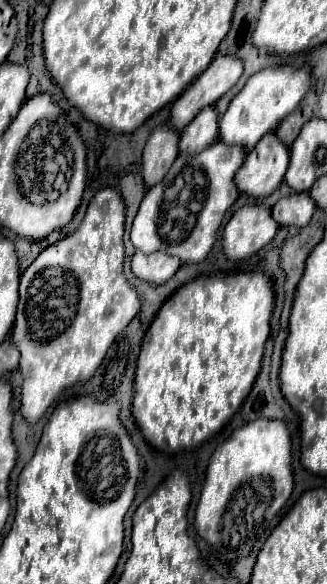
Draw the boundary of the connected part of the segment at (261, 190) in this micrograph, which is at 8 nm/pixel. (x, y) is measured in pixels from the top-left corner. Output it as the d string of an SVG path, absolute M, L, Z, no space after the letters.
M268 133L246 155L244 165L236 173L236 187L252 197L272 195L284 179L288 169L290 151L280 143L274 133Z

